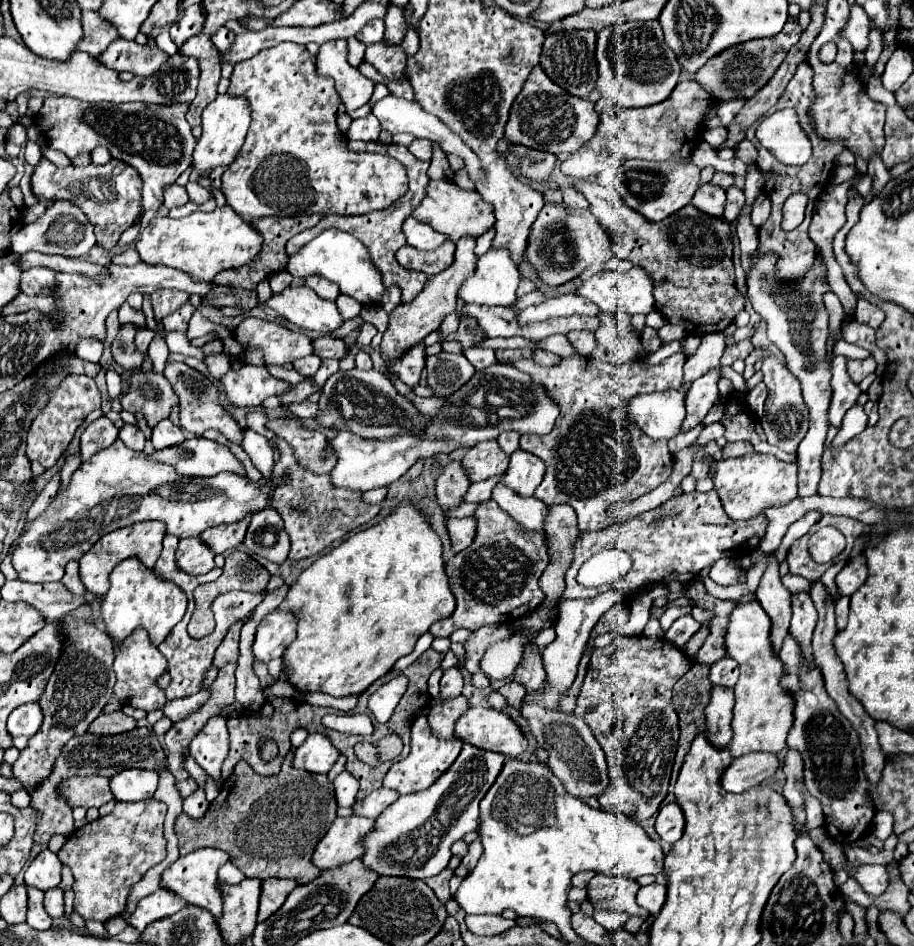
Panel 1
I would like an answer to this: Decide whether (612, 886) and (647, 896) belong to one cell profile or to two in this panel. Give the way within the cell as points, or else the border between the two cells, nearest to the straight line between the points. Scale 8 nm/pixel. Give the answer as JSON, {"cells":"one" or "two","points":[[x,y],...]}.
{"cells":"two","points":[[641,887],[636,897],[638,905],[646,909],[646,911],[648,911],[648,913],[650,913],[652,917]]}

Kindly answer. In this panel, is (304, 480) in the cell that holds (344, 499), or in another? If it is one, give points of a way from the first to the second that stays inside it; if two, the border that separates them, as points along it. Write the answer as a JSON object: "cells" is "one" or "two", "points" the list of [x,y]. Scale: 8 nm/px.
{"cells":"one","points":[[324,488]]}

